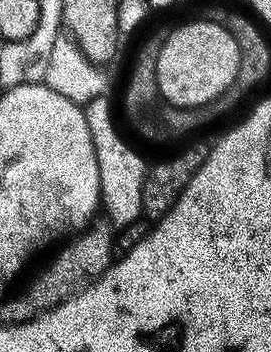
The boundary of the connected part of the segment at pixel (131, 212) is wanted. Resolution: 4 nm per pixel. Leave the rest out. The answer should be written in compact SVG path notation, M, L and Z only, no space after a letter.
M102 95L84 106L87 127L91 127L91 139L95 143L95 155L99 159L99 183L101 184L100 208L105 209L110 225L120 227L142 220L143 183L147 172L144 161L127 142L121 138L113 113L109 110L108 96Z

